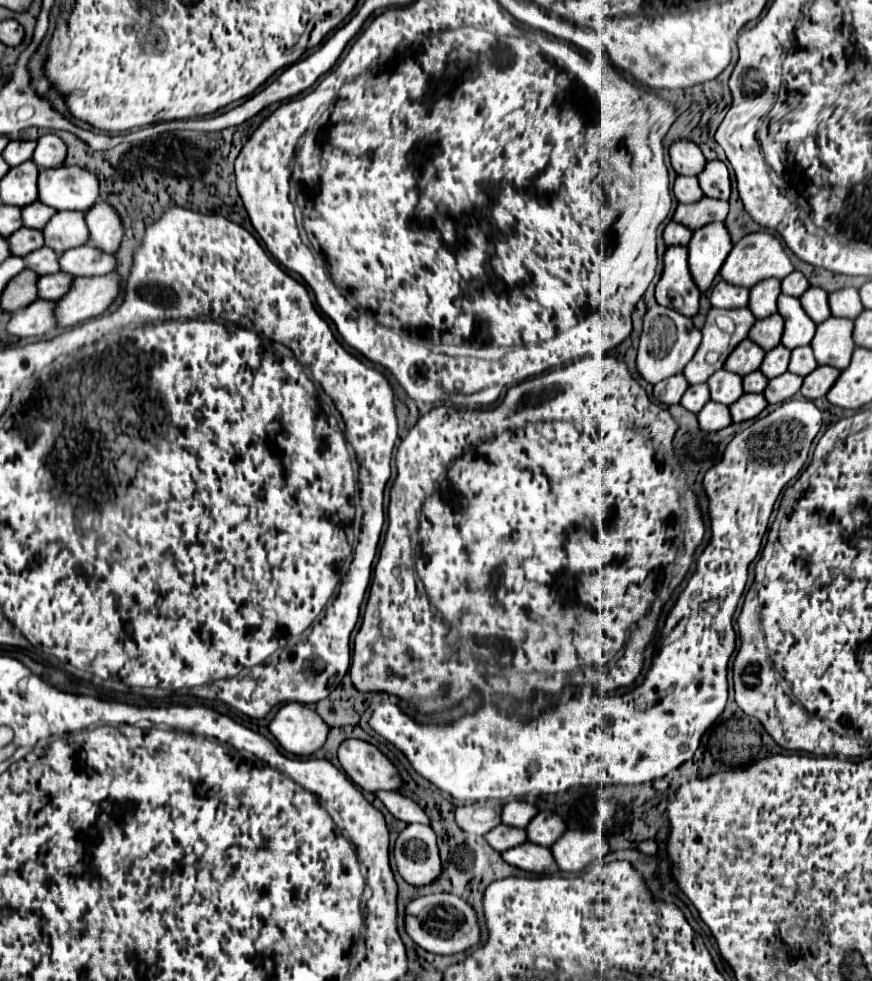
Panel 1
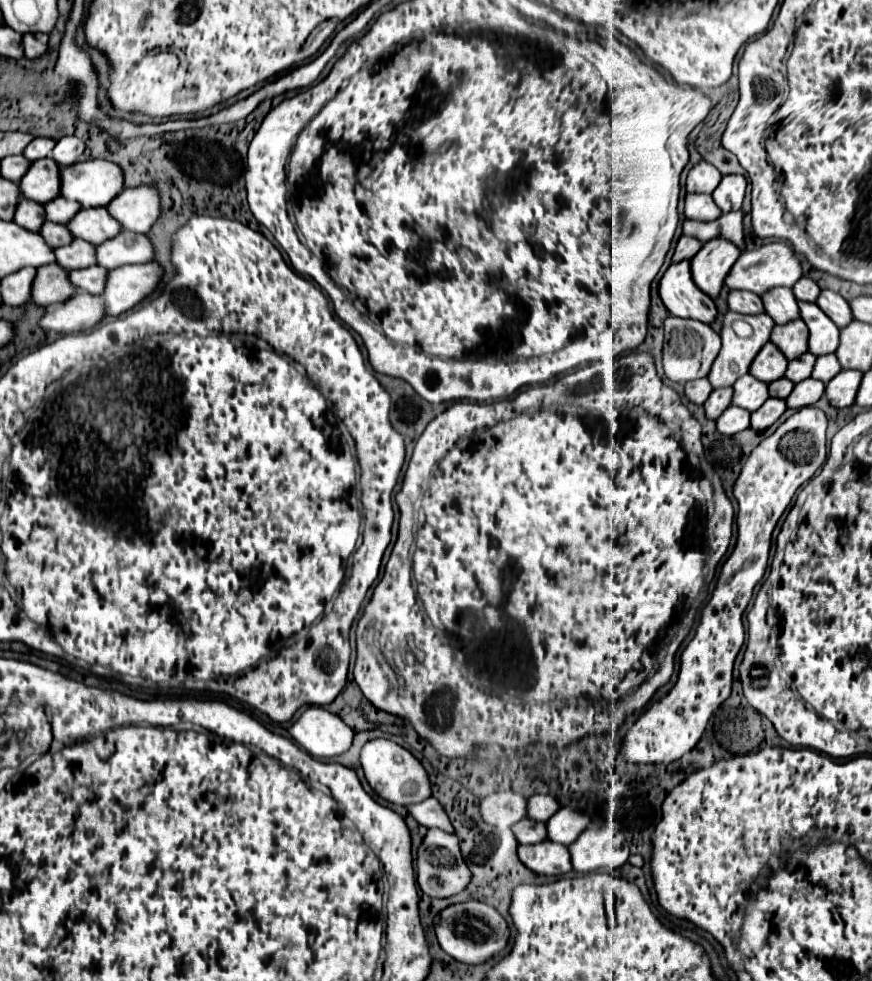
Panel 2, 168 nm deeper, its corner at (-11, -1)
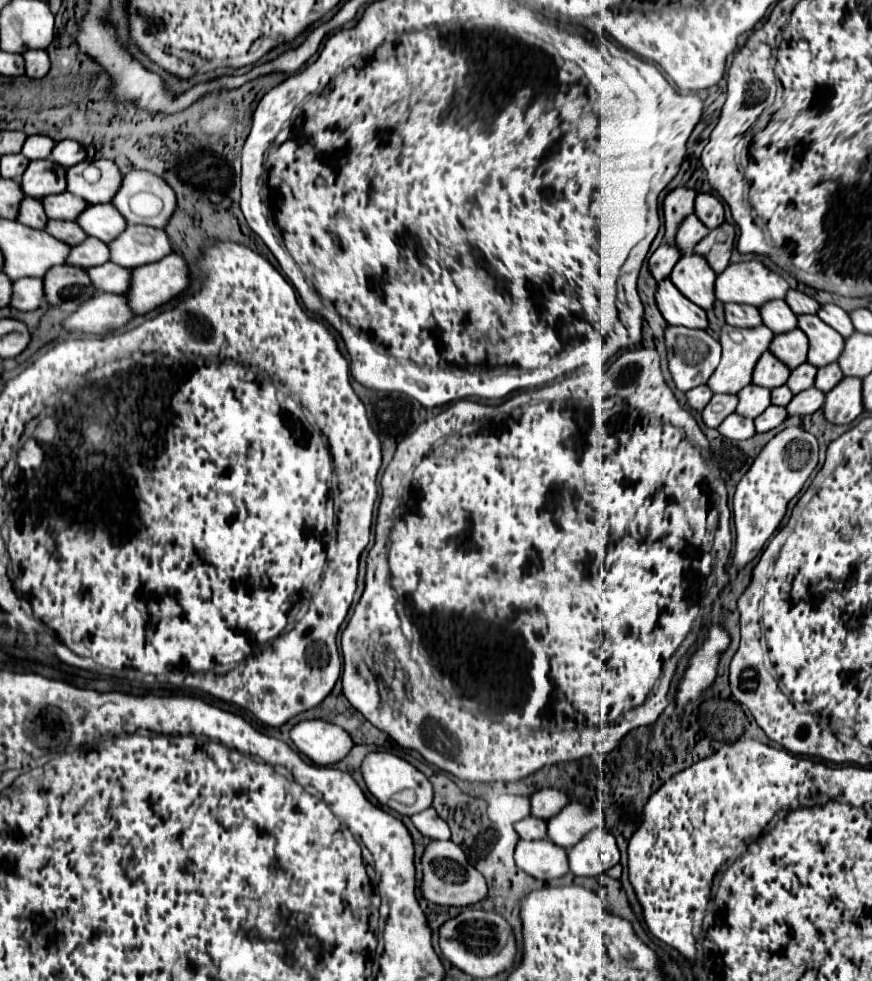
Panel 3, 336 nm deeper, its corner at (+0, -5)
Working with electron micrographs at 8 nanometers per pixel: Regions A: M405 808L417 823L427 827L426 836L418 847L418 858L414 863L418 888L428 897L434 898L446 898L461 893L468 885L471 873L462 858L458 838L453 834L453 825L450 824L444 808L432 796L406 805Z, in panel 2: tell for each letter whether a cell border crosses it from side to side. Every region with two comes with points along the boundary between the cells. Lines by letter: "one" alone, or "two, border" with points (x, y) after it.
A: two, border (427, 828), (437, 827), (452, 834)

